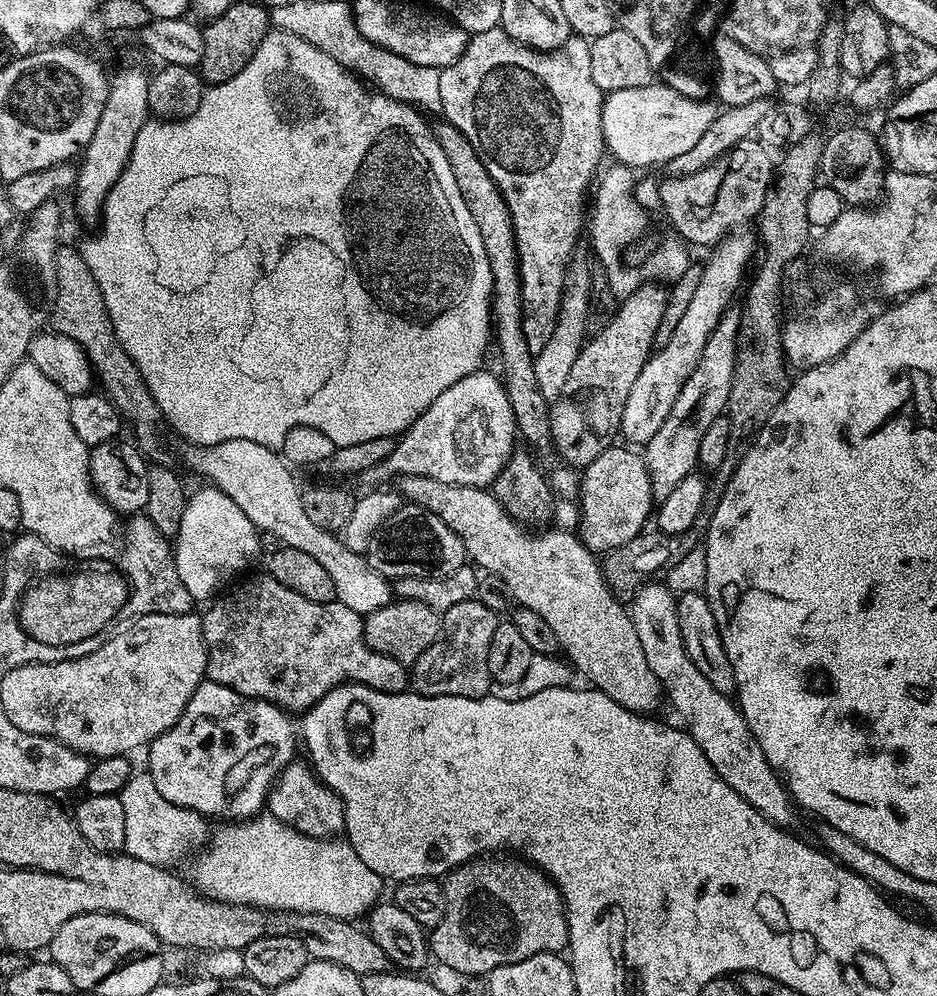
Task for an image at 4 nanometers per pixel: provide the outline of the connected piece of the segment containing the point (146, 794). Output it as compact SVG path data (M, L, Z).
M133 773L127 780L126 786L118 793L122 808L125 813L125 843L124 852L139 861L150 862L151 865L160 867L171 867L184 859L188 854L193 855L200 846L201 848L209 841L210 827L205 817L198 811L192 811L186 807L174 806L163 792L163 789L156 784L155 780L148 774Z

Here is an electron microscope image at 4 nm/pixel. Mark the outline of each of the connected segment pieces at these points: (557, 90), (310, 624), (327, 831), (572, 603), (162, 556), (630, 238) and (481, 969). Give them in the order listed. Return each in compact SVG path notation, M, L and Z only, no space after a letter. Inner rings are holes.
M497 26L477 32L469 39L468 46L462 58L458 62L446 68L439 69L439 97L441 99L441 113L443 119L454 125L463 134L466 142L474 148L478 158L482 160L482 166L494 178L498 190L502 190L502 198L506 198L506 206L512 215L514 222L514 238L516 239L516 249L518 250L518 260L520 262L520 285L522 286L522 330L526 334L526 346L530 346L533 354L540 353L550 338L554 334L556 325L556 315L562 302L564 293L564 283L568 277L568 269L574 259L572 251L576 248L576 243L580 240L580 231L584 228L584 199L588 196L588 187L593 187L598 173L601 171L600 159L606 156L604 147L604 135L602 134L602 106L606 93L594 82L594 69L590 67L589 41L584 38L569 38L563 47L557 48L551 54L537 52L535 48L527 48L524 44L516 43L514 38L510 38L504 33L503 28Z
M267 574L239 584L217 595L202 612L204 645L208 651L206 676L215 684L233 688L238 694L255 700L269 700L292 714L307 712L323 696L330 694L330 690L343 684L361 684L387 696L409 687L409 669L394 662L394 658L386 658L386 654L378 654L364 641L364 617L350 610L350 606L342 606L339 602L310 602L310 598L294 594L294 590Z
M293 762L281 769L276 782L269 789L266 808L269 815L286 822L290 827L310 837L332 838L345 831L344 826L344 803L342 798L330 786L323 784L323 781L316 775L315 771L307 764Z
M418 475L401 476L399 477L398 484L400 484L398 485L398 491L407 503L418 504L420 507L430 510L430 514L438 514L438 518L442 518L442 522L446 522L446 526L450 526L450 530L454 530L454 534L458 534L458 538L462 538L467 559L471 561L477 569L483 570L490 575L497 575L498 578L502 578L507 589L510 590L513 601L515 601L519 607L529 608L534 613L538 614L539 617L554 630L554 635L560 643L559 651L563 653L568 664L570 664L579 675L581 672L581 674L592 683L589 685L591 685L595 691L605 692L610 698L614 698L614 702L618 702L618 706L622 706L631 712L638 712L641 714L655 713L652 711L659 706L660 700L662 704L662 689L658 682L658 678L654 674L654 670L650 670L650 665L646 662L646 654L642 651L642 641L638 639L638 633L634 631L634 622L632 621L629 609L621 603L616 595L614 595L611 588L608 587L608 583L604 580L604 570L601 561L598 559L597 553L585 546L583 540L580 539L575 531L563 532L560 528L549 527L547 530L544 530L549 530L549 532L544 532L539 536L539 534L536 533L539 531L525 528L522 524L518 523L517 520L515 520L514 517L512 517L508 511L496 501L495 496L492 495L488 488L458 486L457 484L451 484L450 482L438 482L438 478L422 478Z
M132 514L127 517L127 520L128 525L125 528L123 525L122 528L122 536L124 532L124 568L122 568L122 572L127 579L130 595L124 604L123 611L129 613L129 617L132 618L155 612L158 614L182 614L193 611L194 601L190 590L186 590L186 586L182 586L182 578L178 578L178 566L169 537L158 534L158 529L155 528L154 522L150 522L148 516Z
M613 163L601 173L596 184L596 190L600 192L600 210L598 212L598 230L596 232L596 254L602 260L602 270L607 274L613 295L623 298L631 295L639 288L644 278L648 280L673 281L686 272L692 263L688 256L689 249L680 239L670 236L664 241L646 260L644 274L622 262L624 249L636 241L644 232L648 222L647 211L637 202L635 193L636 174L633 169L624 164Z
M477 858L468 860L464 864L453 868L447 876L442 880L444 886L444 913L442 914L442 922L438 922L436 928L430 932L430 952L434 957L436 964L445 964L453 970L460 971L467 978L480 976L487 977L489 972L493 972L498 966L506 966L510 962L522 962L522 958L530 958L534 954L542 954L543 952L563 953L568 947L568 915L564 909L564 899L562 894L556 889L555 882L551 876L541 872L534 864L528 863L523 858Z

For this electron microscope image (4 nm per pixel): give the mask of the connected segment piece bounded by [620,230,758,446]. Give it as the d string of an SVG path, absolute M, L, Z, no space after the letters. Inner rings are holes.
M736 230L724 237L719 244L711 249L708 261L703 261L702 267L704 273L698 281L698 287L694 290L694 298L690 298L690 306L686 306L686 314L682 314L682 322L678 322L678 327L674 329L674 334L670 334L670 342L659 345L658 350L653 351L648 357L646 366L642 366L642 374L638 374L634 386L630 386L630 398L626 398L626 410L622 410L622 422L620 423L620 436L623 437L629 445L643 446L658 434L658 429L662 422L666 422L666 414L674 407L674 401L678 399L678 394L682 394L682 386L686 386L686 378L694 374L694 366L698 366L698 357L706 346L706 341L710 334L714 334L714 326L722 318L722 314L728 311L732 300L736 296L736 291L740 288L740 279L744 276L744 271L748 268L748 263L752 260L752 251L758 248L758 240L755 235L752 236L748 230Z

